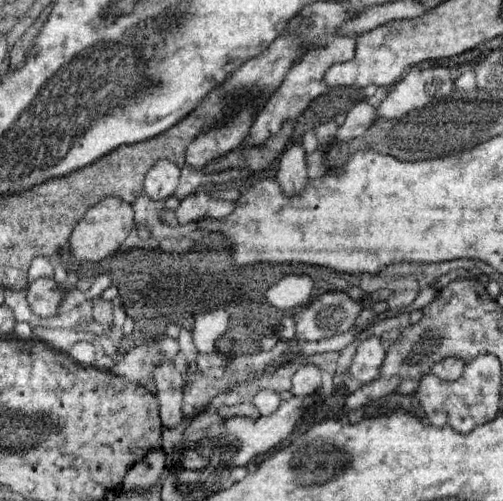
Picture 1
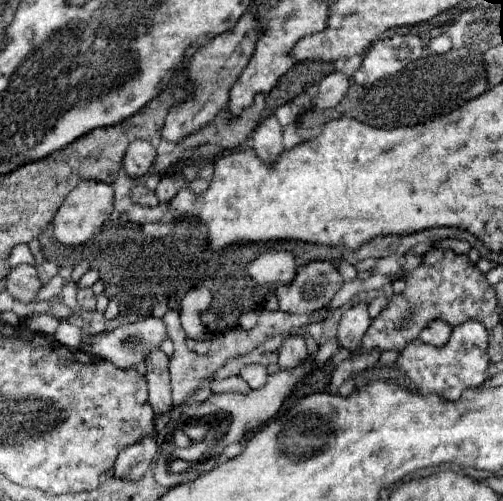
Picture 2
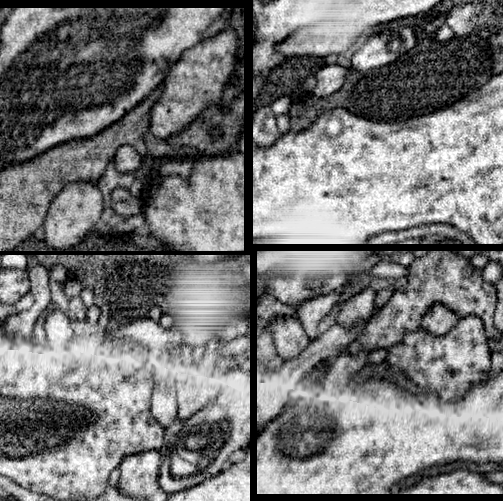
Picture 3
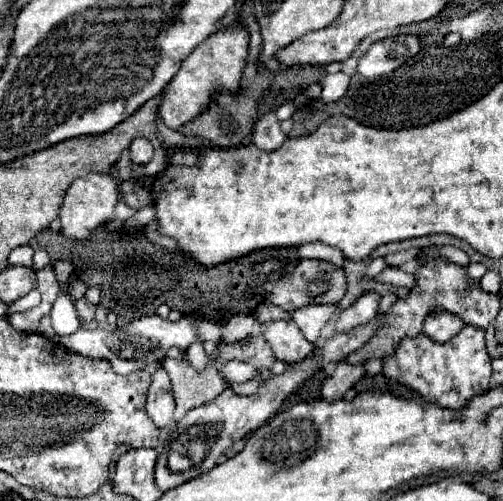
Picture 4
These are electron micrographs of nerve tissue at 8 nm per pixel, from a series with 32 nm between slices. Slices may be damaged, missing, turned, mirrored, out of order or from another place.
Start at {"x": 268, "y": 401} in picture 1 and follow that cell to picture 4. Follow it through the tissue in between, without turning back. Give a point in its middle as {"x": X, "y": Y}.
{"x": 234, "y": 371}

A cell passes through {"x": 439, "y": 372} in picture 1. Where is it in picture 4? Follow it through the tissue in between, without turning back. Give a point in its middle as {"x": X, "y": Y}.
{"x": 441, "y": 326}

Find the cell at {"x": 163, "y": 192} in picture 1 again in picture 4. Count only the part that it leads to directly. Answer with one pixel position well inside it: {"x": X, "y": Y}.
{"x": 142, "y": 150}

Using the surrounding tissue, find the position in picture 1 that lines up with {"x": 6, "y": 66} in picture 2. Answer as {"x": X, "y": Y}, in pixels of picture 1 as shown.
{"x": 35, "y": 78}

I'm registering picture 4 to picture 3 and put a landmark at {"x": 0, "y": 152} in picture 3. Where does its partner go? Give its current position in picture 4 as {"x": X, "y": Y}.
{"x": 14, "y": 145}

